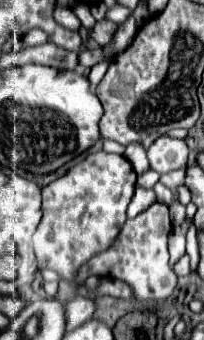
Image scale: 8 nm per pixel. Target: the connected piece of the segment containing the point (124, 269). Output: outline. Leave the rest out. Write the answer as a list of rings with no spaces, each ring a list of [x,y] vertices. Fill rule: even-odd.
[[[154,202],[148,210],[128,220],[118,234],[114,244],[96,254],[90,262],[86,262],[78,272],[78,282],[82,284],[88,276],[96,274],[100,278],[120,278],[128,282],[134,290],[136,298],[168,298],[176,286],[176,274],[168,266],[168,236],[172,232],[172,220],[168,206],[162,202]]]

